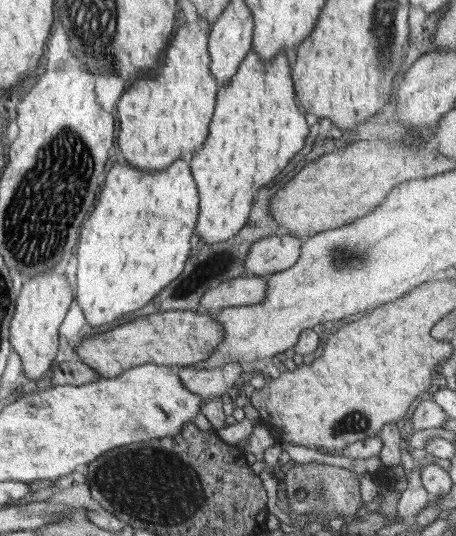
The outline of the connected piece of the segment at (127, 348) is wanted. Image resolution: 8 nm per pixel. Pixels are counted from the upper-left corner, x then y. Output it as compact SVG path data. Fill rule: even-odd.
M166 311L154 313L143 317L138 317L134 321L115 327L92 337L81 339L74 354L80 362L98 372L99 378L120 377L124 370L134 369L141 365L158 365L182 368L184 366L194 366L210 358L216 351L216 347L225 338L225 328L220 321L213 317L213 313L197 314L196 311Z

